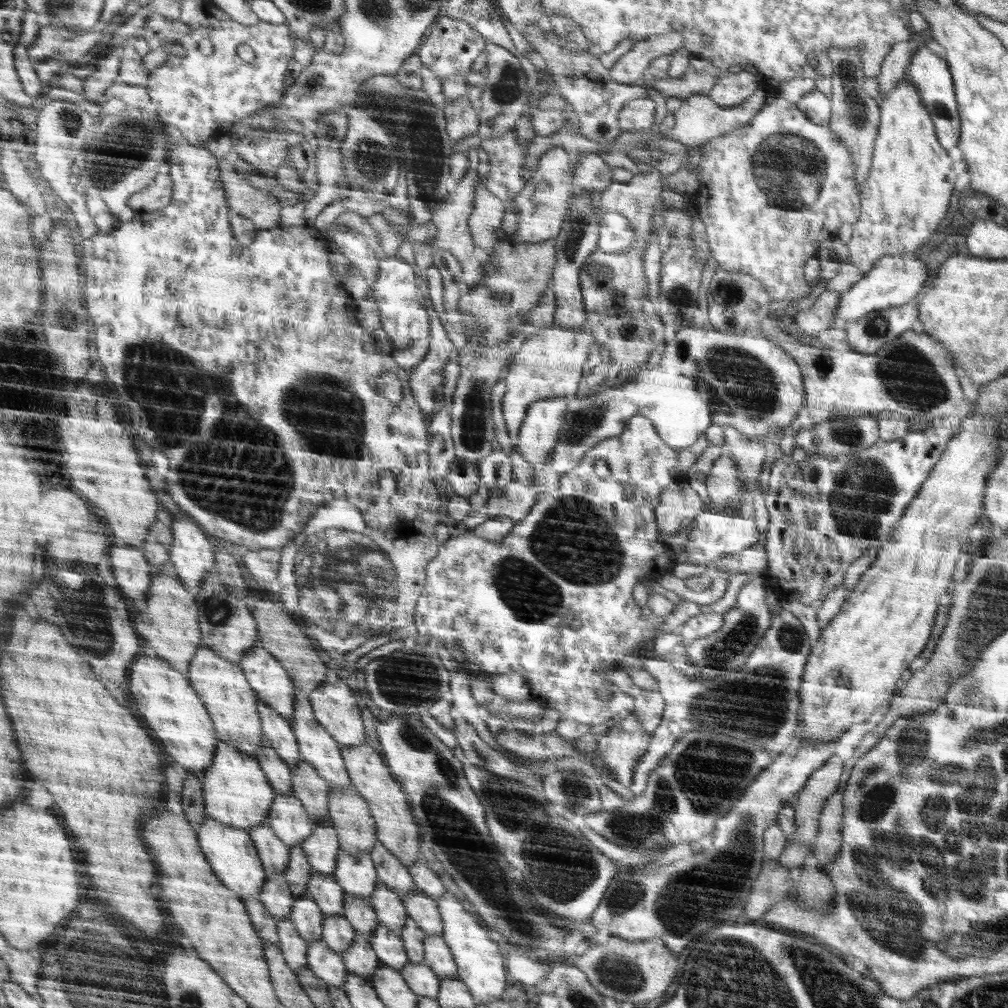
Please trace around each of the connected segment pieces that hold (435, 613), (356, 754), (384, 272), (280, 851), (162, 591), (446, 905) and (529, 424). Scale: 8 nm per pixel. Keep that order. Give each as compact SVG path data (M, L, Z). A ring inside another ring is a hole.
M637 415L625 423L623 433L616 437L610 437L594 445L587 456L579 462L575 469L569 470L560 476L560 484L554 492L546 492L539 497L538 502L532 506L528 516L516 523L516 532L508 533L508 536L500 542L492 542L488 539L476 536L473 532L466 532L463 535L450 537L444 541L444 546L440 546L436 554L436 562L428 566L428 578L426 588L423 589L420 600L420 610L416 610L416 628L420 634L428 634L430 638L440 640L448 650L455 648L456 642L464 656L474 662L483 672L488 674L508 674L508 672L517 672L521 674L532 686L532 694L540 698L540 702L546 708L554 708L560 712L561 721L556 726L558 736L570 743L582 735L592 733L604 736L610 729L614 728L621 720L624 720L634 710L635 700L632 696L623 691L616 690L605 678L598 676L601 670L616 670L619 668L620 661L626 655L635 654L636 648L644 648L652 640L656 640L659 628L663 625L664 617L646 616L646 620L640 620L640 608L632 600L632 590L638 582L650 580L652 576L664 576L670 574L672 568L676 567L678 560L678 551L674 551L668 546L657 527L657 518L655 517L655 508L660 504L660 496L671 482L686 482L688 469L692 464L702 456L704 449L709 445L704 435L696 439L694 446L688 450L674 450L665 442L662 442L656 434L656 428L648 418ZM598 460L604 460L606 466L610 469L607 476L600 477L594 473L594 466ZM598 688L610 688L613 692L611 698L606 701L598 699L596 690Z
M360 743L351 747L342 747L343 759L351 777L351 786L357 790L369 803L371 814L374 816L377 839L388 849L392 856L396 856L407 868L418 862L418 826L414 824L412 810L408 806L406 793L394 782L388 768L380 754L367 743Z
M396 256L382 258L379 262L378 274L369 289L369 296L375 300L379 308L381 326L390 336L392 347L396 350L408 348L415 340L429 338L429 315L425 306L421 304L423 296L414 283L417 274L414 266L401 258Z
M267 822L249 832L267 876L282 875L290 860L290 848L272 831Z
M173 565L166 566L166 569L156 568L156 571L148 601L139 604L140 612L136 622L140 626L140 634L154 648L154 653L165 658L180 672L189 674L192 661L202 646L205 646L197 594L181 581Z
M444 892L437 906L442 917L441 936L452 951L459 980L468 987L476 1004L502 1000L504 998L502 994L506 988L506 966L504 966L504 960L494 960L498 954L496 942L488 938L488 932L476 922L472 914L464 910L460 900L456 900L452 893Z
M564 397L548 398L533 402L527 410L527 417L524 418L523 427L513 447L534 466L547 462L559 440L567 401Z

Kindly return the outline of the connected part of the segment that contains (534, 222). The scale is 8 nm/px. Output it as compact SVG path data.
M554 147L541 157L541 160L536 164L536 169L532 171L531 180L526 182L526 186L522 192L514 198L515 209L519 216L518 230L510 235L510 241L515 242L542 242L550 241L559 236L563 230L563 225L566 224L567 213L571 210L572 194L572 177L568 174L570 170L570 158L566 154L567 150L560 147Z

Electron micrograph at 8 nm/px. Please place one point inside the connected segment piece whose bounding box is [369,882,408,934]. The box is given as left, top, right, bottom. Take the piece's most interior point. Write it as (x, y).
(390, 911)

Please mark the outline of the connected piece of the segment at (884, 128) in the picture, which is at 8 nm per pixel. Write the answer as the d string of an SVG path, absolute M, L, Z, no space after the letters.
M906 73L896 88L879 103L882 108L882 119L879 134L875 140L872 174L868 174L868 182L862 188L862 194L860 194L860 198L864 198L862 212L859 214L859 220L853 225L852 239L847 244L849 261L863 274L870 272L882 257L916 253L916 248L920 244L928 242L930 234L938 228L948 208L950 196L954 192L954 182L957 181L957 176L964 167L954 162L940 146L930 113L923 105L917 86L906 78Z

